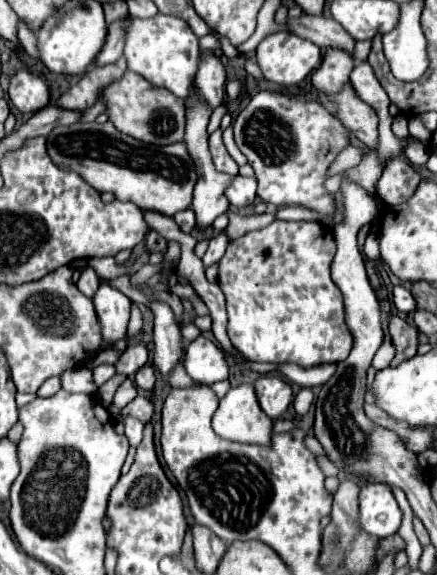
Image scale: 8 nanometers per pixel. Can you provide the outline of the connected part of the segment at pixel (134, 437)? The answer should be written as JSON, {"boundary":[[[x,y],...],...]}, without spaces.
{"boundary":[[[128,418],[124,424],[126,424],[126,438],[128,438],[130,446],[136,448],[136,446],[142,442],[142,430],[144,430],[144,424],[142,424],[140,420],[136,420],[136,418]]]}

